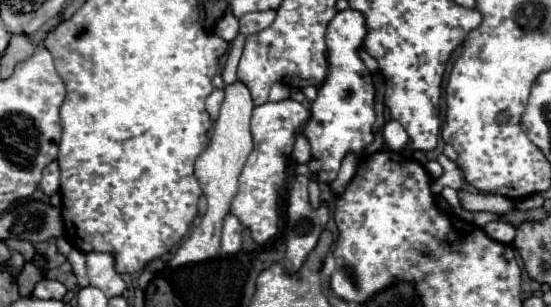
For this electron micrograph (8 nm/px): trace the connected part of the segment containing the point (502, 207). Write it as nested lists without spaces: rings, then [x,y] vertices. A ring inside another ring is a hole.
[[[460,190],[460,200],[466,210],[474,210],[474,212],[488,210],[488,212],[504,214],[514,208],[514,204],[508,198],[496,196],[496,194],[470,194],[466,190]]]

